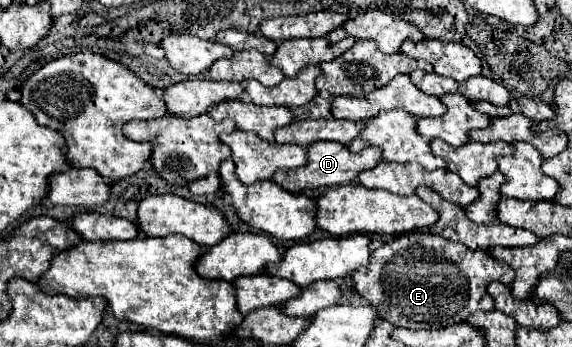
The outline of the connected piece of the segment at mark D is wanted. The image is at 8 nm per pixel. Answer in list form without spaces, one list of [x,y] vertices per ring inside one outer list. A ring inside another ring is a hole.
[[[314,142],[308,146],[308,162],[300,168],[282,168],[274,174],[274,182],[278,182],[282,188],[290,190],[290,192],[304,192],[304,190],[312,190],[312,188],[322,188],[322,186],[340,186],[340,184],[350,184],[358,178],[358,174],[362,170],[374,168],[378,166],[378,162],[382,162],[382,150],[380,148],[364,148],[360,152],[350,152],[344,144],[340,142]]]

